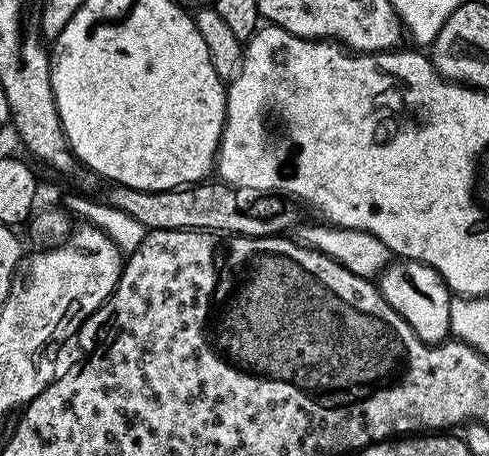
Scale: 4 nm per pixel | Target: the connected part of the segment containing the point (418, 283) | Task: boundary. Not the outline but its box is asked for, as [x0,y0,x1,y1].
[377,258,453,345]

